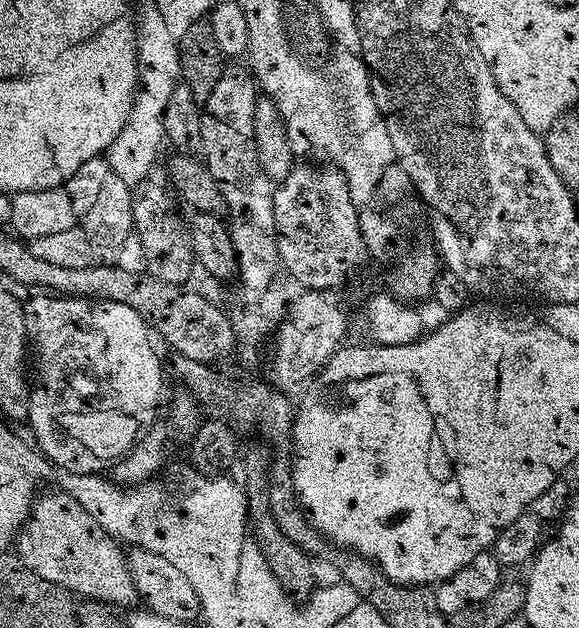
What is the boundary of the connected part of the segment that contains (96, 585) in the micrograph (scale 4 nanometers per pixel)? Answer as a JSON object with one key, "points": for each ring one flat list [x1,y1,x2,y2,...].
{"points":[[69,492,44,493,30,506,30,515,18,531,17,560,22,568,32,570,36,575,40,575,40,579,48,579,48,583,56,583,59,589,67,589,71,595,77,595,79,598,109,603,114,607,133,606,139,600,138,588,135,587,130,574,128,557,123,546,111,537,102,528,102,523,97,521]]}

